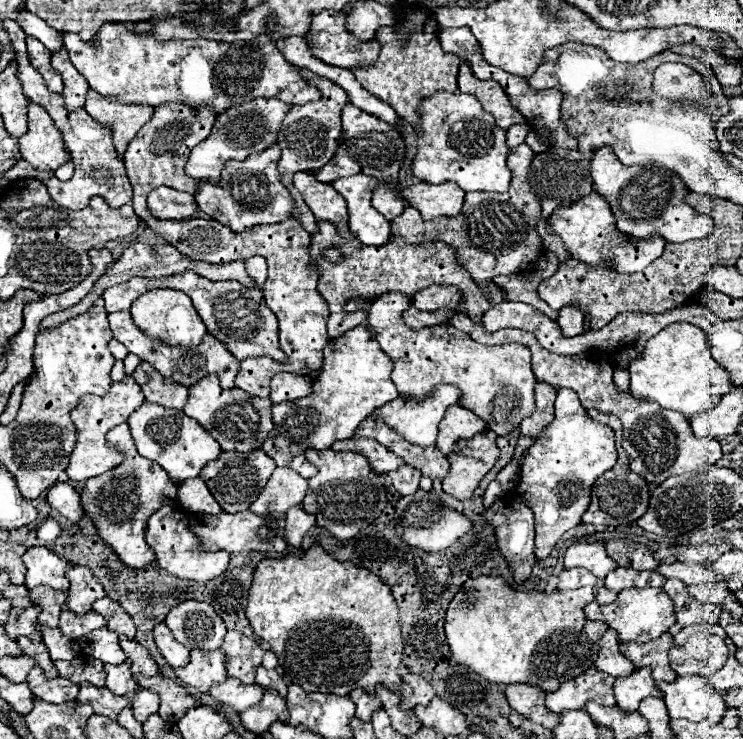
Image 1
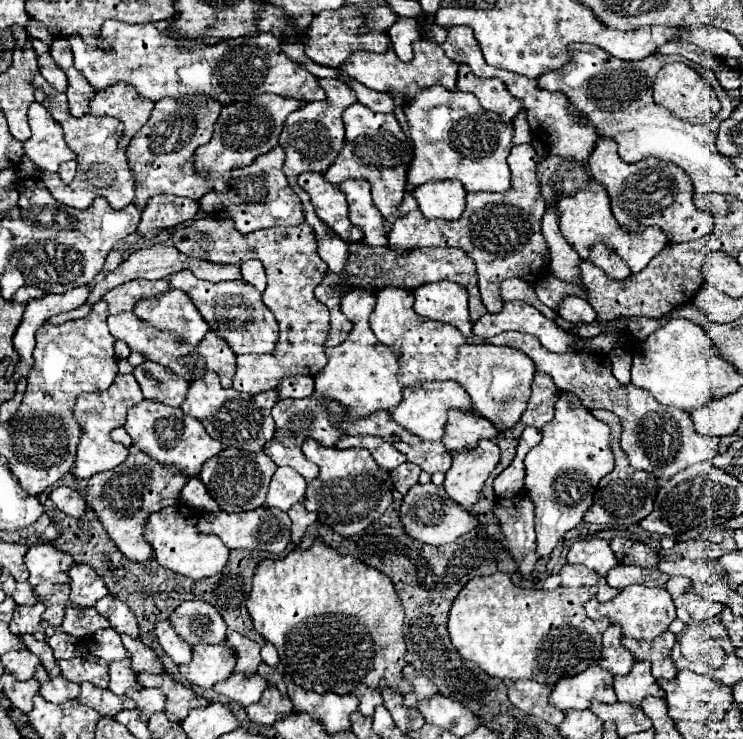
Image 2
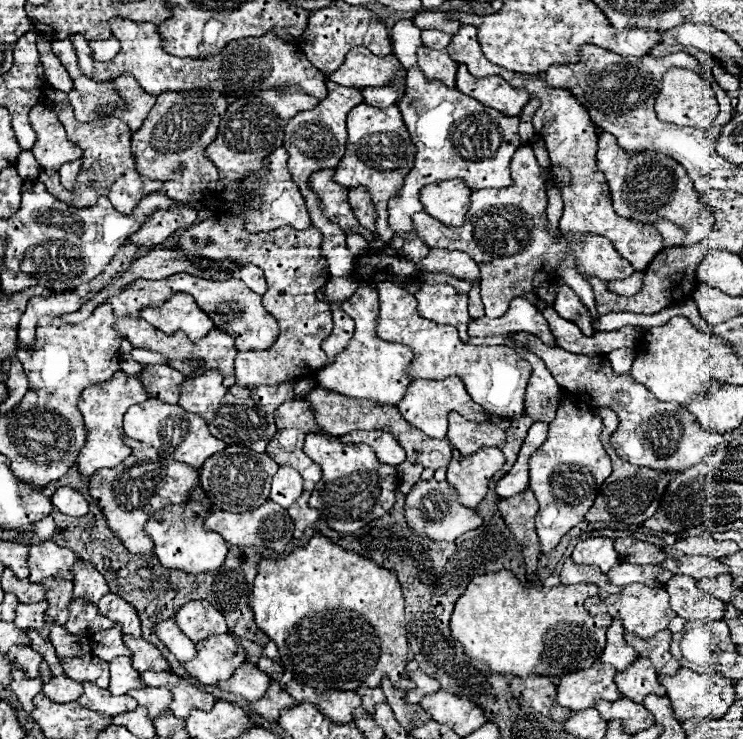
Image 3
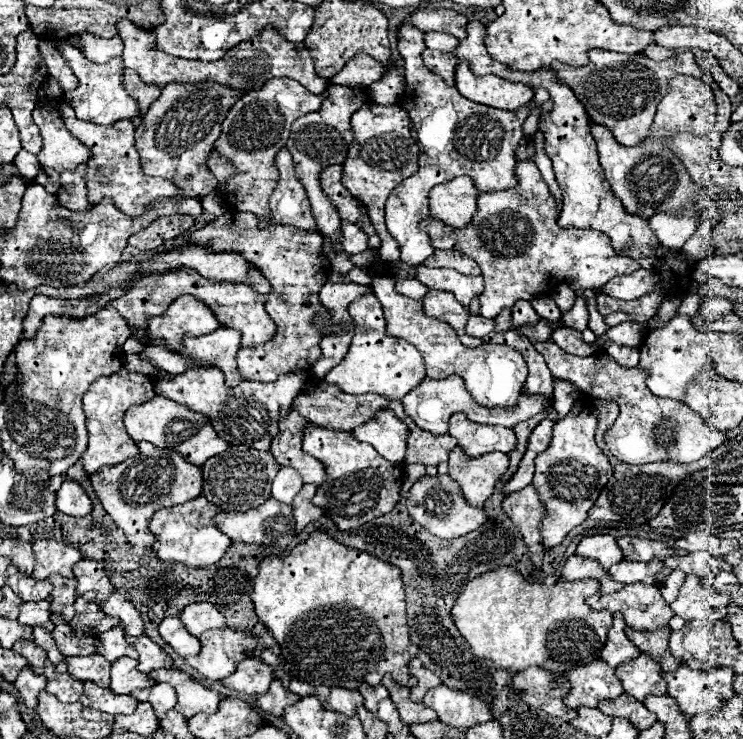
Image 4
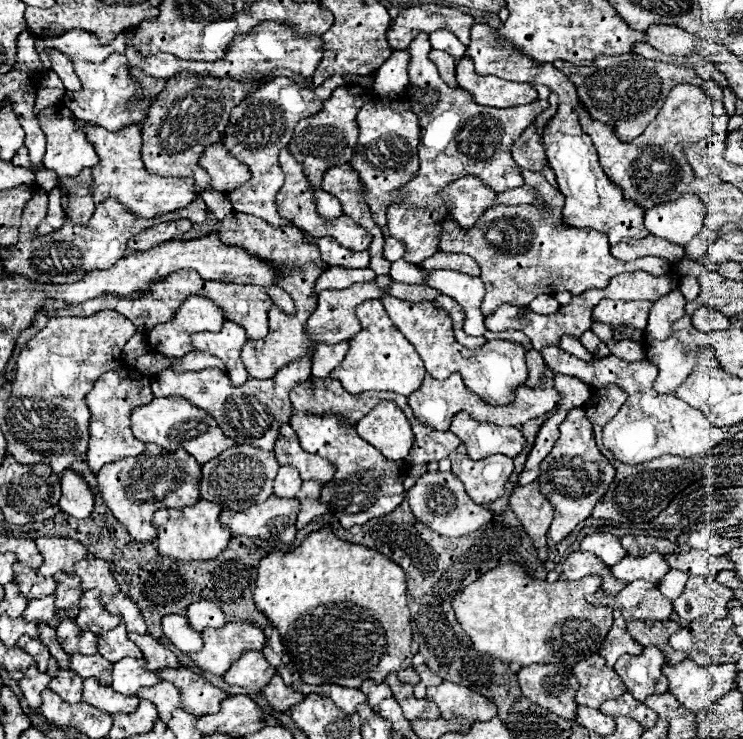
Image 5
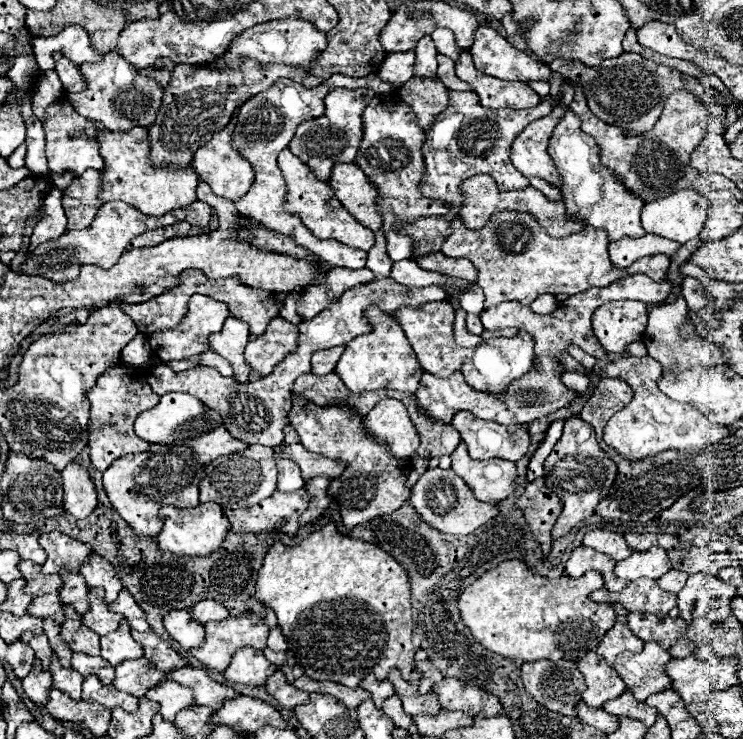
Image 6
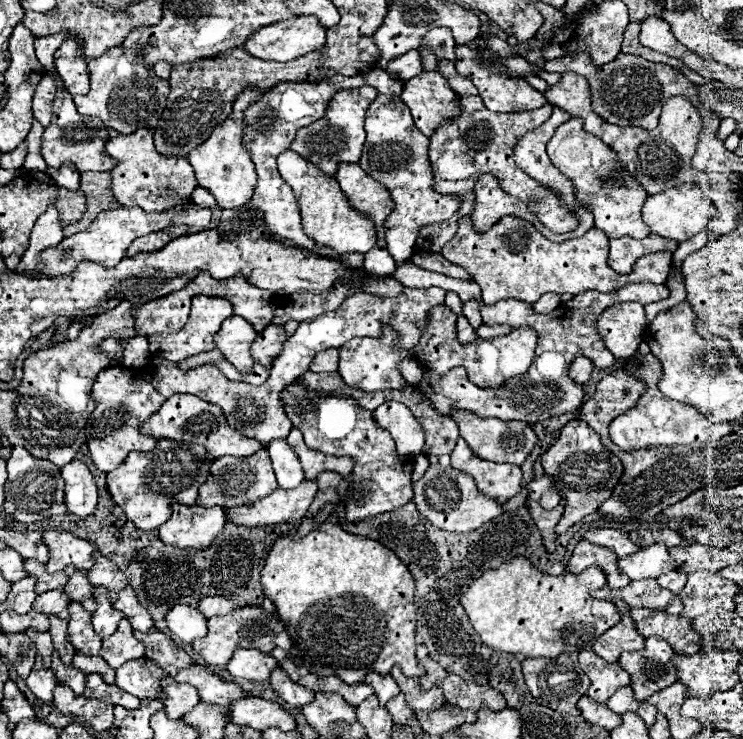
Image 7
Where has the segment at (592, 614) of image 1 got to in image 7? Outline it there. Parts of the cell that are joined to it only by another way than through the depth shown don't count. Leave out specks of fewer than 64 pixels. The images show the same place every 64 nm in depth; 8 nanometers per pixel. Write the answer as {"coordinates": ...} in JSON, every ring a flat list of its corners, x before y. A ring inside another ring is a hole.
{"coordinates":[[636,580,630,582,622,592,614,592,612,588,602,588,592,592,594,598,602,600,624,600,630,608,652,608,652,610,666,610,672,592,658,586,656,580]]}

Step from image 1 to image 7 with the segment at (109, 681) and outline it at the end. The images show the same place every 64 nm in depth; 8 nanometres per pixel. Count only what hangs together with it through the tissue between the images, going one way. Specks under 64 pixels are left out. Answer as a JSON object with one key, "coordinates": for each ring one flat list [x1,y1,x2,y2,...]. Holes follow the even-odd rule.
{"coordinates":[[128,660,116,670,116,686,138,698,162,698,160,682,168,674,154,660]]}

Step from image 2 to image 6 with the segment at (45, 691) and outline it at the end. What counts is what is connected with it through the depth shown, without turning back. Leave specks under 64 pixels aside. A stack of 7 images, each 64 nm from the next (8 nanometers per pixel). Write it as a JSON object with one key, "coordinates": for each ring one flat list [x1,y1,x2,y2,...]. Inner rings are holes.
{"coordinates":[[52,656,50,672,52,672,52,678,54,678,54,688,56,688,56,690,62,690,62,692,70,694,74,700,80,700,82,680,84,680,82,674,74,672,72,668,62,668,56,656]]}

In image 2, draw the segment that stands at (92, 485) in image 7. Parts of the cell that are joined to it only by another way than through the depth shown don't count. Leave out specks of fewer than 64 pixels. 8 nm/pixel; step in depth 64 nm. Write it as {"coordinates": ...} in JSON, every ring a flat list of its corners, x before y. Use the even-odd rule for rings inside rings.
{"coordinates":[[60,486,60,488,52,490,50,500,52,500,52,504,54,504,60,512,64,512,64,514,68,514,68,516,80,518,80,516,86,512,86,502,82,500,82,496,80,496,78,492,66,488,66,486]]}

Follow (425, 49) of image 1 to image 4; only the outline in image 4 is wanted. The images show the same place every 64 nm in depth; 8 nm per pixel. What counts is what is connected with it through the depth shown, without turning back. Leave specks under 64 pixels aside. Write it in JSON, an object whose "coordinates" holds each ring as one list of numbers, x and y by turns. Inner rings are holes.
{"coordinates":[[424,50,422,60,432,72,440,74,448,86,454,86,454,70,456,70,456,64,460,62,454,54,438,52,438,50],[356,56,352,58,346,68,342,68,342,72,338,72,334,76,334,84,340,84,340,86,370,86,372,82,378,82,382,78,382,68,384,64,378,64,374,62,370,56]]}

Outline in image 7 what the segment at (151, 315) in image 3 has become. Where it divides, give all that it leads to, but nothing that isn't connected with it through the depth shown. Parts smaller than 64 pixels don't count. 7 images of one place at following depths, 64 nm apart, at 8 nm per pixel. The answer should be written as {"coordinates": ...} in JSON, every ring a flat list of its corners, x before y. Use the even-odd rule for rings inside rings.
{"coordinates":[[198,294,192,298,192,312,190,312,186,326,176,334,154,334,154,336,150,336,148,338,150,340,150,352,156,358,164,358,164,360,172,360,172,362,180,362,188,356,200,354,200,352,210,352,210,350,214,350,214,336,216,336,220,324,230,316,232,316,232,304,228,300,218,298,218,296]]}

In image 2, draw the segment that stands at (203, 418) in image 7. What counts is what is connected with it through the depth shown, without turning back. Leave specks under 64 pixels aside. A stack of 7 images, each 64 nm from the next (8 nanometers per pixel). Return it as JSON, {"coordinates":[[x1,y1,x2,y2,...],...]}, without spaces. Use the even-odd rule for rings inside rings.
{"coordinates":[[142,400,134,408,130,408,124,428,142,448,142,452,150,454,160,464,172,464,184,470,188,476,196,476,208,458,214,458,218,452,224,450,218,440,206,434,200,420,184,414,180,408,166,408,164,404,154,404,154,400]]}

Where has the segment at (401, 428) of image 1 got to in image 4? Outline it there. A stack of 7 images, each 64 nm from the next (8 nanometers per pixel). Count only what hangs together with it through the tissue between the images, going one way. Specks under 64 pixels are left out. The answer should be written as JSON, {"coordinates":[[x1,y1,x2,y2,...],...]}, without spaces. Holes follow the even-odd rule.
{"coordinates":[[448,376,446,380,424,378,420,386,416,386,412,392,408,392,402,398,402,404,404,404,406,412,412,416,412,420,422,430,428,430,428,432,434,432,434,434,446,434,450,416,456,414,456,412,464,412,472,422,478,422,478,424,498,424,498,426,504,426,504,428,512,428,518,422,524,422,528,418,532,418,534,414,540,414,542,408,546,408,546,404,550,404,550,400,546,400,544,396,530,396,530,394,522,392,520,398,518,398,518,404,512,410,506,410,506,408,504,410,502,408,486,408,486,406,474,402,474,398,466,392,464,382,462,382,460,376]]}

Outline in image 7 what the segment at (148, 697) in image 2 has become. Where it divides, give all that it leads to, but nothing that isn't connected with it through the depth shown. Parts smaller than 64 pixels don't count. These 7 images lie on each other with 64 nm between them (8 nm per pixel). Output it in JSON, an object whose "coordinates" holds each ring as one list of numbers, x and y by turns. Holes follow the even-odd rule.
{"coordinates":[[166,676,162,680,162,690,164,690,162,702,166,706,168,718,182,718,200,702,200,694,194,686,176,682,172,676]]}

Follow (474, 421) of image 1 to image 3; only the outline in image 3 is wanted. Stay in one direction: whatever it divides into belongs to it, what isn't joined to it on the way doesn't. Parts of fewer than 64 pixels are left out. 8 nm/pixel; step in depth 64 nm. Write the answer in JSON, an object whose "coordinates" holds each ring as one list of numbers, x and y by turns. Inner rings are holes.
{"coordinates":[[450,412,448,416,448,440,450,444,460,450,460,454,474,454,482,448,502,448,506,444,506,430,496,424,480,424,462,418,458,412]]}

